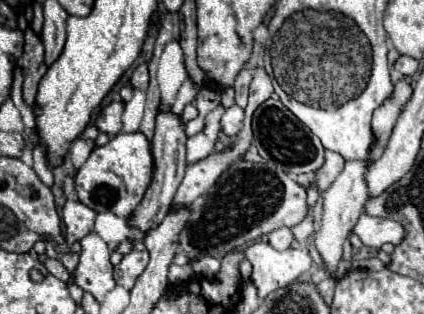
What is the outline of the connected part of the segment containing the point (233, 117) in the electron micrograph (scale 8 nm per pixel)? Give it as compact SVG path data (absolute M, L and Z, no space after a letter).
M230 106L222 116L224 134L236 136L242 130L242 120L244 120L244 110L240 106Z

